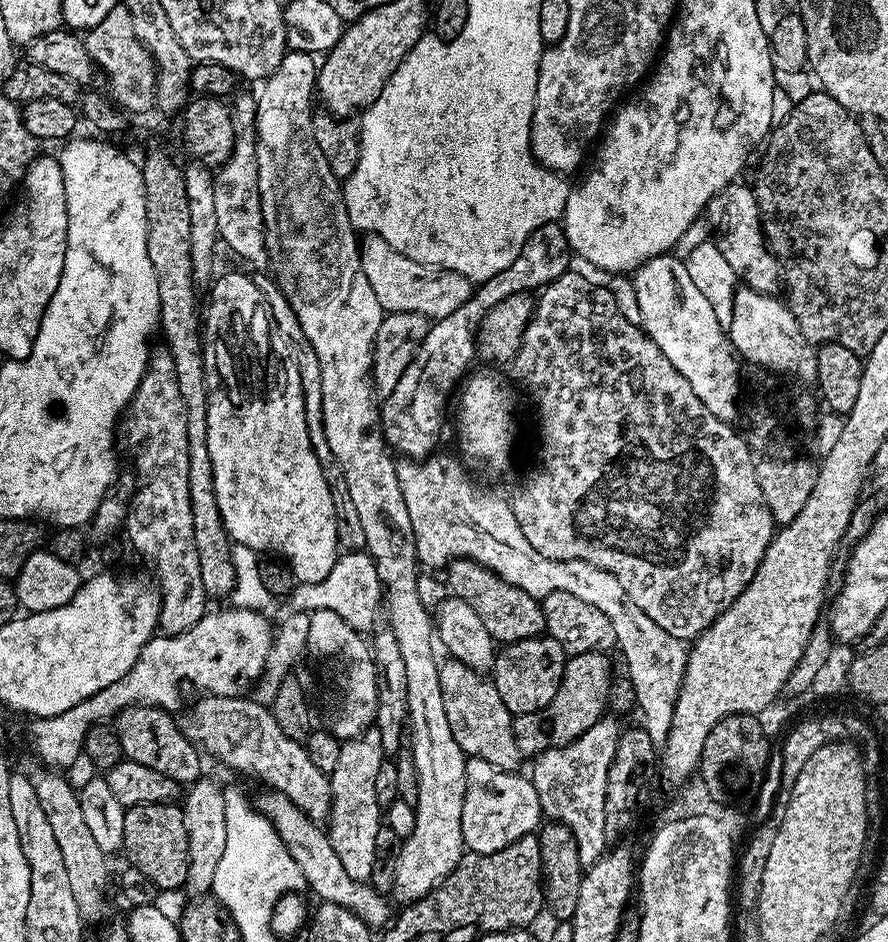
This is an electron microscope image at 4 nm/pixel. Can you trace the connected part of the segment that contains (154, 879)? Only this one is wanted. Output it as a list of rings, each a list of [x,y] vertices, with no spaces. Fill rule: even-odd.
[[[179,803],[147,804],[134,806],[124,813],[124,847],[123,855],[128,855],[127,863],[131,867],[142,870],[146,878],[150,878],[152,888],[184,888],[184,879],[188,873],[188,843],[186,842],[186,822],[184,810]]]

